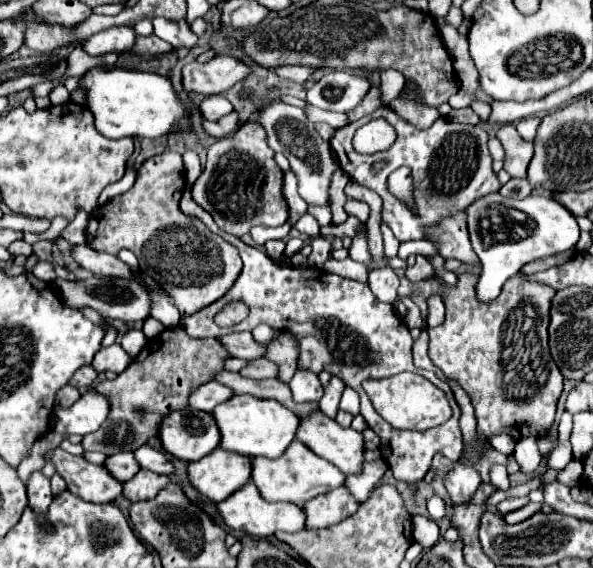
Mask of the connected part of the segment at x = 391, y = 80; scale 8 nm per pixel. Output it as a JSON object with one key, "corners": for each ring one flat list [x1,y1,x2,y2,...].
{"corners":[[384,70,380,74,380,91,382,92,382,100,385,106,389,106,392,98,398,96,398,92,404,86,404,76,398,70]]}

